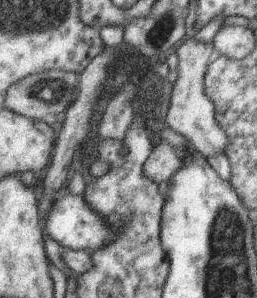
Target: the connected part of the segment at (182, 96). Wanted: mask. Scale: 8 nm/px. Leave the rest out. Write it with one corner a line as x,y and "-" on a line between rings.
191,32
188,35
189,38
176,49
178,58
175,68
176,77
171,82
169,105
164,120
170,128
189,142
195,152
205,158
217,153
226,154
228,148
227,133
215,122
212,100
204,91
205,71
209,62
216,55
215,50
212,43
197,41

